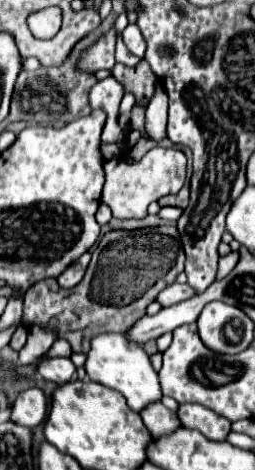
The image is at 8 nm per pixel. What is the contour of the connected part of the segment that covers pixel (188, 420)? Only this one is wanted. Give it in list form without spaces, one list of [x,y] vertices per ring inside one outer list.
[[[163,397],[161,403],[165,407],[169,407],[171,411],[177,411],[177,417],[181,421],[183,427],[187,429],[197,429],[203,435],[207,435],[207,439],[213,441],[223,441],[227,437],[227,433],[231,431],[231,423],[223,417],[219,417],[217,413],[205,409],[199,403],[183,403],[179,405],[177,401],[173,401],[171,397]]]

